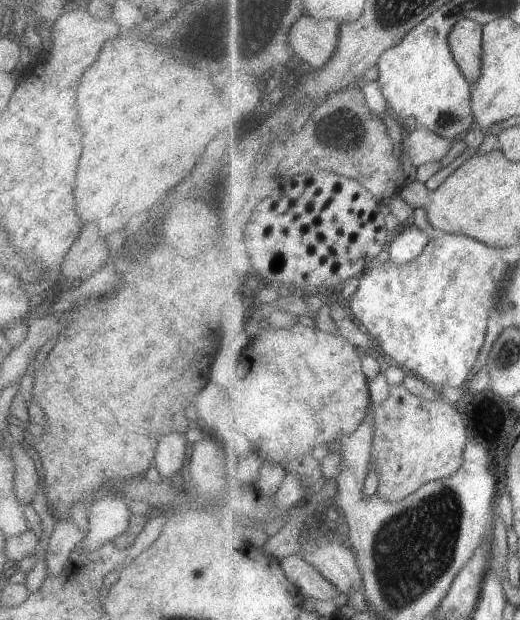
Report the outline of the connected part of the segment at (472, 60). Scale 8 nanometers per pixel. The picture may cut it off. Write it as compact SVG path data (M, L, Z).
M463 18L450 32L450 46L462 72L473 86L482 77L484 24Z

